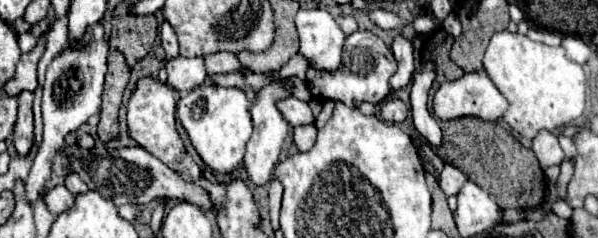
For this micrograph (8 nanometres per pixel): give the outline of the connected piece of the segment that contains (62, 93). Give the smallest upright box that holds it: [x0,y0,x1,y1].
[24,22,108,204]

